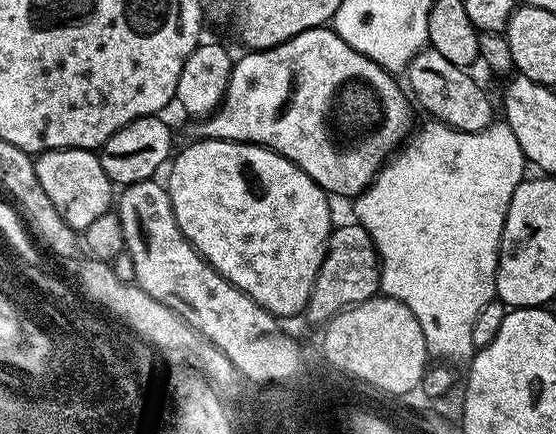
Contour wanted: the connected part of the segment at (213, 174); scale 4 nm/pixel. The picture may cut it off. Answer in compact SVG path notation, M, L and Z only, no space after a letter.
M198 138L195 144L190 144L182 153L173 157L169 165L170 177L164 180L164 187L170 193L172 210L176 214L176 222L188 238L188 242L200 253L205 260L223 276L229 284L234 284L242 292L247 292L253 300L261 306L267 308L276 317L294 316L305 309L312 294L312 286L316 282L316 276L320 274L320 266L326 257L326 247L330 241L332 223L330 224L330 200L328 193L319 186L315 180L308 178L300 166L296 166L288 158L281 156L279 152L274 152L271 148L261 148L258 144L241 144L235 140L208 140Z

